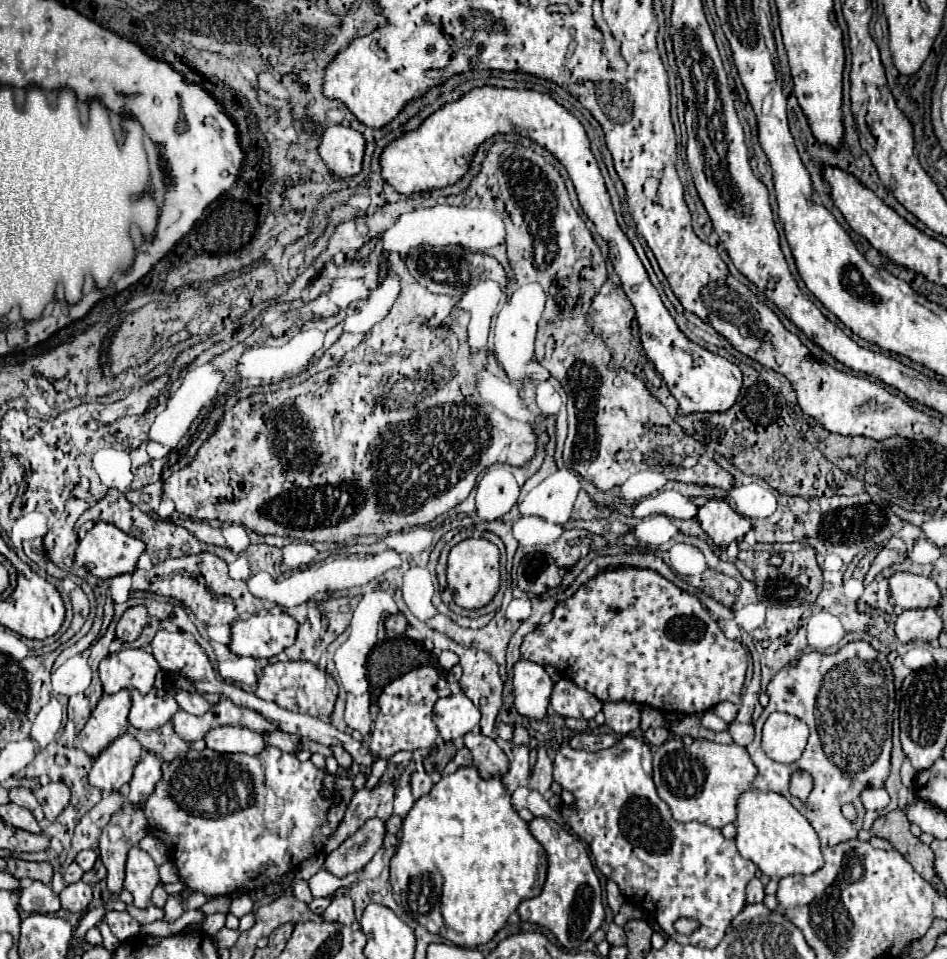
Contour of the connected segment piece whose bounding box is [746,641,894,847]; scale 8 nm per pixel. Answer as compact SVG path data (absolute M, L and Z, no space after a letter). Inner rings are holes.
M854 641L854 643L848 643L844 645L838 653L834 655L824 655L824 653L804 653L796 665L786 665L782 671L778 671L772 681L768 683L768 689L766 689L768 697L770 697L770 703L764 707L764 713L760 715L760 719L754 723L756 727L756 735L754 735L754 741L746 747L754 765L758 767L758 777L754 781L754 787L760 789L760 791L774 791L774 793L780 793L784 795L810 823L812 827L816 829L818 837L820 837L820 843L822 847L828 847L828 845L838 845L838 843L844 843L844 841L850 841L850 839L856 839L858 837L858 831L862 829L862 819L864 819L864 805L860 801L860 795L866 787L882 787L888 773L890 773L890 749L892 749L892 713L894 713L894 675L892 675L892 667L886 659L886 655L874 651L870 647L870 643L866 641ZM852 701L858 701L858 711L854 711L854 707L850 705ZM876 707L882 711L884 709L884 715L878 715L876 713ZM774 711L784 711L784 713L790 713L794 717L798 717L800 721L804 721L808 727L810 727L810 737L808 737L808 743L806 743L806 749L804 749L804 755L794 761L794 763L778 763L778 761L772 761L764 749L762 749L762 725L766 721L766 717ZM794 769L804 769L808 771L812 777L814 777L814 789L810 793L810 797L806 801L800 801L796 797L790 795L788 791L788 785L790 785L790 775ZM844 803L854 803L856 807L856 813L858 813L858 819L854 823L850 823L840 807Z

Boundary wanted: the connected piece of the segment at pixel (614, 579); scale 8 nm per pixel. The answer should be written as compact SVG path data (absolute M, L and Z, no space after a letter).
M620 567L620 569L600 573L598 577L594 577L586 585L582 585L576 591L576 595L572 595L568 601L560 603L554 609L554 615L552 615L550 623L536 627L534 633L528 633L524 637L522 657L528 659L528 661L534 661L538 665L552 665L560 675L574 681L580 689L586 689L588 693L592 693L602 703L608 703L608 701L630 701L632 703L632 701L636 701L636 703L646 703L646 705L650 705L650 707L654 707L654 709L658 709L662 713L684 713L684 715L708 711L708 709L716 707L720 701L738 703L740 701L740 691L742 691L742 685L744 685L746 665L748 665L748 657L746 657L746 651L740 645L740 641L726 639L724 631L718 627L718 621L712 619L712 615L706 611L706 607L694 595L688 595L686 591L678 589L674 583L670 583L668 579L658 575L656 571L636 569L636 567Z

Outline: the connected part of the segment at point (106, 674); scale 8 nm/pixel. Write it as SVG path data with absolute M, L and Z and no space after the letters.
M124 649L116 655L108 655L100 663L100 681L104 693L114 695L120 689L138 689L146 695L154 687L158 663L146 649Z

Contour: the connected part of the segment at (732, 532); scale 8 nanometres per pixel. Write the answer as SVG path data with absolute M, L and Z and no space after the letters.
M710 499L698 509L696 519L716 547L728 547L732 541L740 541L752 527L750 519L736 513L726 499Z

